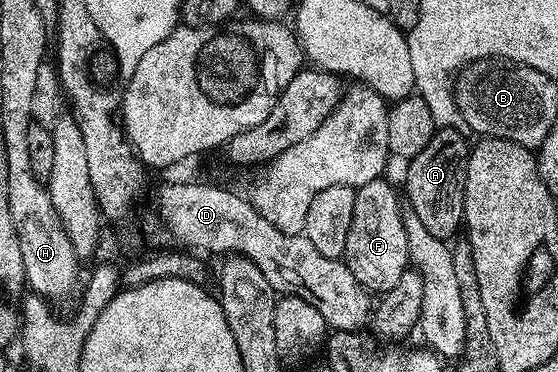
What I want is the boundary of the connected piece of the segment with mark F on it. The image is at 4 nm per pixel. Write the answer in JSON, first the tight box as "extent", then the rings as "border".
{"extent":[343,177,411,295],"border":[[[379,177],[356,187],[355,214],[351,216],[351,232],[347,232],[343,255],[343,261],[347,268],[351,268],[355,280],[359,280],[359,284],[363,284],[366,290],[378,295],[395,288],[399,276],[403,276],[403,272],[411,266],[407,232],[403,228],[401,215],[403,202],[399,197],[398,187],[396,190],[391,183],[385,181],[384,177]]]}

